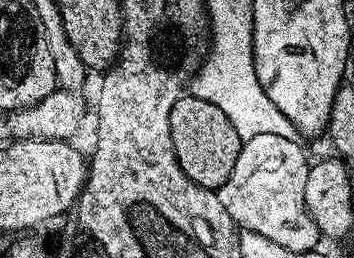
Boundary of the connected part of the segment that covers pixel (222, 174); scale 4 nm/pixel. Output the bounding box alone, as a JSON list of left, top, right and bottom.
[170,92,242,191]

